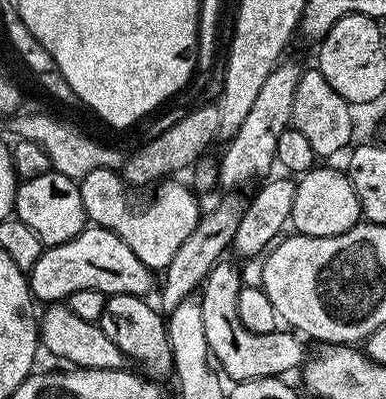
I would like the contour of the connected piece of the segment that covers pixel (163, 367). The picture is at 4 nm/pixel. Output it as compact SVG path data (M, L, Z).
M110 295L108 296L108 298L106 298L105 308L103 309L103 317L101 318L100 325L103 329L103 333L107 333L107 337L111 337L115 341L115 345L117 345L121 352L123 352L126 360L128 360L130 364L138 363L138 365L133 365L136 365L139 368L141 375L148 377L154 381L161 381L164 380L163 377L165 374L168 376L173 370L173 358L171 357L171 345L169 344L169 329L167 326L166 316L162 314L162 312L158 310L156 306L154 306L154 304L153 308L152 305L148 303L149 301L150 300L148 298L139 295Z

